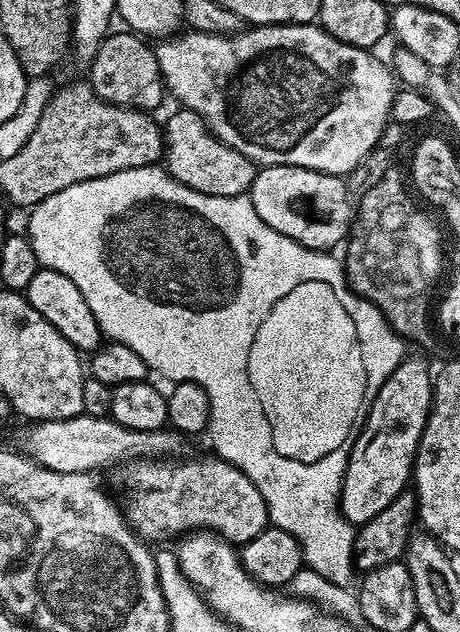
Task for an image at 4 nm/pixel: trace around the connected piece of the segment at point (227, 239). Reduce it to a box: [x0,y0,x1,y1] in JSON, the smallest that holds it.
[27,164,407,587]

